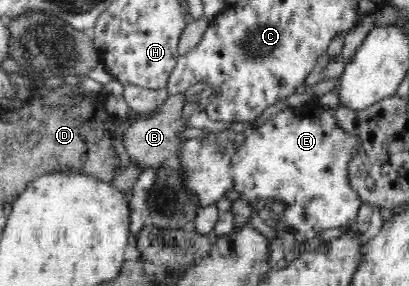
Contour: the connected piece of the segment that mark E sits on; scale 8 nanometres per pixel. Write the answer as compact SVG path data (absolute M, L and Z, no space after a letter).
M317 102L301 108L287 107L250 132L250 137L233 160L237 181L234 190L240 197L232 203L232 223L236 229L248 225L252 204L257 200L264 204L280 199L287 204L281 217L286 229L280 227L276 239L270 242L269 270L286 267L300 255L300 245L321 232L355 223L363 202L348 186L346 173L356 146L355 137L337 126L333 109Z

